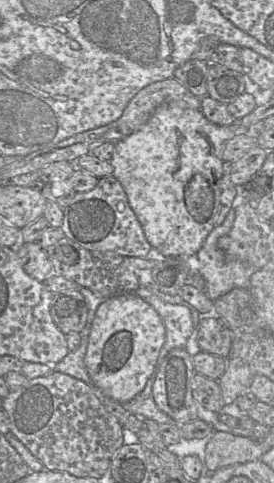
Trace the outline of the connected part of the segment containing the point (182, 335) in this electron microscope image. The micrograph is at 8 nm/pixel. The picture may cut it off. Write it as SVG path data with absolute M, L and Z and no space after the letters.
M139 286L134 293L157 311L165 325L166 338L158 358L159 368L170 350L186 346L190 335L198 328L202 315L188 303L178 305L165 302L144 286Z

